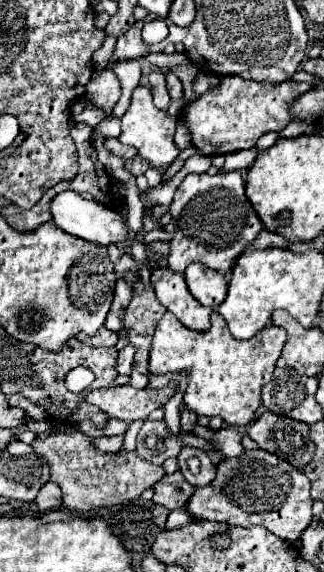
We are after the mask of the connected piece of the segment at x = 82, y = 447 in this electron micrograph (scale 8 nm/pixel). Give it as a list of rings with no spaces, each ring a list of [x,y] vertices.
[[[75,431],[71,435],[53,433],[31,443],[37,455],[43,455],[51,469],[51,481],[63,491],[63,507],[69,511],[91,511],[97,507],[109,507],[123,501],[137,499],[145,489],[153,487],[165,471],[159,465],[139,459],[135,451],[124,456],[111,457],[91,447],[91,441],[85,433]]]

